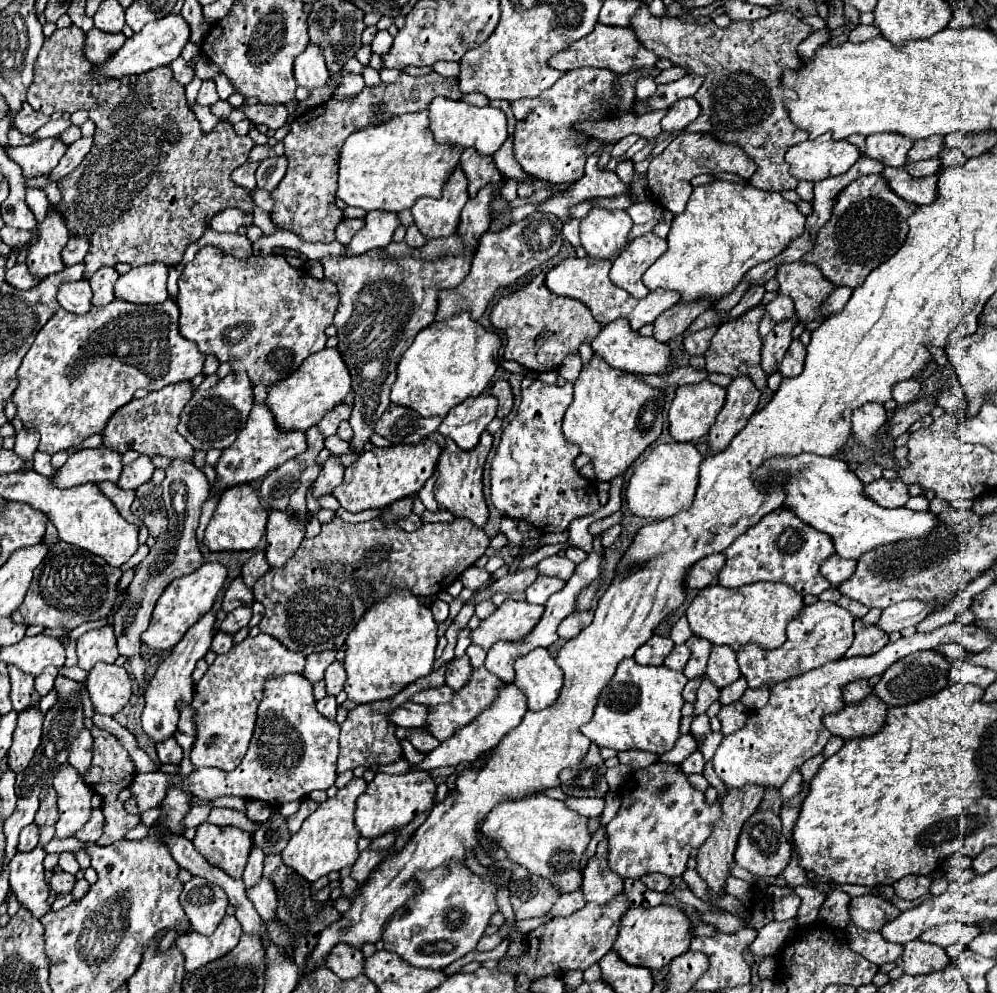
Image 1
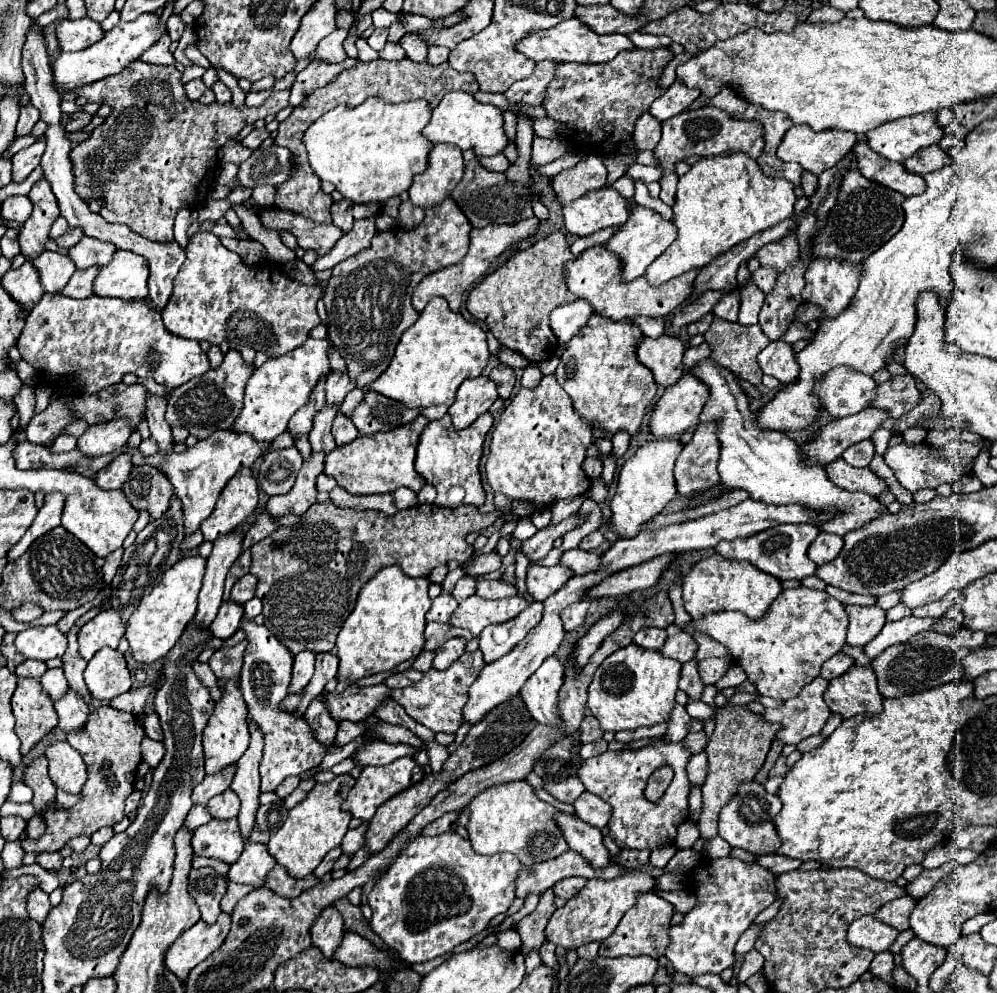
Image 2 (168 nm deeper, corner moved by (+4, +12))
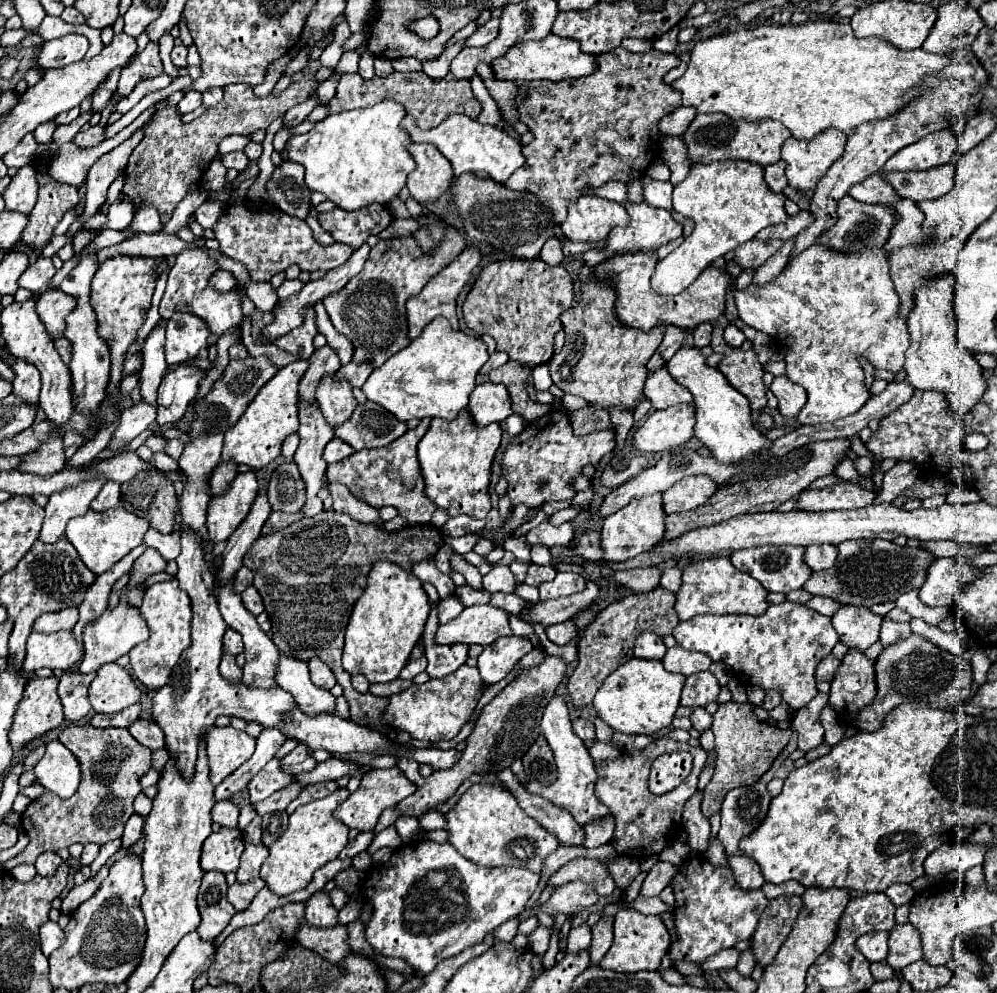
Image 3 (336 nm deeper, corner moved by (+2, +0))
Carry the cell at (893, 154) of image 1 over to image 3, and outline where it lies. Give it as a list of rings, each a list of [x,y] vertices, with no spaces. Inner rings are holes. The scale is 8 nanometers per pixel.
[[[942,129],[926,135],[922,141],[900,149],[884,165],[884,171],[922,171],[944,165],[958,149],[958,135],[950,129]]]

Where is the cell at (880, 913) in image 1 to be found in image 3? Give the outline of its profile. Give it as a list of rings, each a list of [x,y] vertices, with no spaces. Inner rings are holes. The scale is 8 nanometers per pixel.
[[[910,923],[896,925],[890,931],[890,953],[886,957],[890,967],[900,971],[906,965],[920,959],[922,959],[922,945],[920,945],[918,931]]]

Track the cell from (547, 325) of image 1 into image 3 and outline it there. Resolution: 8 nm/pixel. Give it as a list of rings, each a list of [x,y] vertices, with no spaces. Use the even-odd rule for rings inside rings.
[[[504,259],[496,263],[488,263],[478,273],[472,289],[466,293],[466,299],[462,303],[462,317],[468,329],[472,329],[476,335],[490,335],[496,341],[496,351],[508,353],[510,359],[528,365],[538,367],[550,361],[554,353],[554,335],[562,329],[560,327],[560,315],[562,311],[570,309],[572,305],[572,279],[566,273],[564,267],[550,267],[542,259],[536,261],[524,261],[524,259]]]

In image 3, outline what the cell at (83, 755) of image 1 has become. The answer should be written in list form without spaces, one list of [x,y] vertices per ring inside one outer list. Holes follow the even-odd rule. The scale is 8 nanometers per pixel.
[[[80,671],[64,673],[60,677],[58,695],[60,695],[60,701],[64,705],[66,721],[76,723],[92,711],[92,705],[88,701],[88,687],[90,687],[94,677],[96,677],[96,673],[82,675]]]

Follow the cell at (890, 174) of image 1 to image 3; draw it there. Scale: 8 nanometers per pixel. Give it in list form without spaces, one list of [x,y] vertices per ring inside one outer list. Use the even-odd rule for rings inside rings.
[[[870,175],[866,181],[854,185],[850,193],[854,199],[862,203],[882,203],[882,205],[894,205],[900,201],[898,193],[890,189],[890,185],[880,175]]]

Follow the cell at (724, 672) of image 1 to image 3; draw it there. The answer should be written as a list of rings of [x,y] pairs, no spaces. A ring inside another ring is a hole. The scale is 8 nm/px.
[[[702,671],[698,675],[690,675],[682,689],[682,701],[684,707],[704,707],[710,701],[716,701],[720,693],[720,685],[716,677],[710,671]]]

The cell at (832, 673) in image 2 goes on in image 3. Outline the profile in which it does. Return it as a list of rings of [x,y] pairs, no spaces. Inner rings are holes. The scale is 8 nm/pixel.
[[[830,655],[822,663],[818,663],[818,669],[816,669],[816,689],[820,693],[828,693],[830,691],[830,681],[832,681],[838,665],[840,665],[840,659],[836,659],[834,655]]]

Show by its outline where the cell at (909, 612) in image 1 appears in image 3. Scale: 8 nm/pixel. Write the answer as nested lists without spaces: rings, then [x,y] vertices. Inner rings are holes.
[[[934,559],[920,589],[920,601],[928,607],[952,607],[956,591],[978,577],[978,567],[962,567],[954,559]]]

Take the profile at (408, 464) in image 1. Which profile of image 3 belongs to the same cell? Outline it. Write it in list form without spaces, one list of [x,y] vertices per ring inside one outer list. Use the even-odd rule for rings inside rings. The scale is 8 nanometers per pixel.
[[[422,419],[416,429],[406,431],[402,437],[398,437],[394,443],[390,443],[386,447],[356,451],[354,455],[346,457],[344,461],[328,465],[326,475],[332,483],[346,485],[352,491],[352,495],[356,495],[360,501],[364,501],[376,509],[380,509],[384,505],[396,507],[398,515],[402,515],[410,525],[430,523],[430,517],[438,507],[424,495],[424,481],[422,481],[420,463],[418,463],[418,455],[416,455],[418,441],[424,437],[428,427],[430,427],[430,419]]]

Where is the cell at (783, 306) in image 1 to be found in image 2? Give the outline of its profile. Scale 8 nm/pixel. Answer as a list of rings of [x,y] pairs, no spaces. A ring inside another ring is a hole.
[[[760,267],[758,271],[752,273],[752,281],[756,283],[756,287],[758,287],[762,293],[770,293],[770,291],[774,289],[776,277],[778,277],[778,273],[776,273],[776,269],[772,269],[772,267]]]

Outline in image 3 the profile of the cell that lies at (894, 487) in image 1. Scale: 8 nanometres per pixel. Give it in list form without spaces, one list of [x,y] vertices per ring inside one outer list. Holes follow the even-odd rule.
[[[843,480],[832,489],[806,489],[798,495],[798,511],[828,511],[828,509],[858,509],[872,505],[876,493]]]

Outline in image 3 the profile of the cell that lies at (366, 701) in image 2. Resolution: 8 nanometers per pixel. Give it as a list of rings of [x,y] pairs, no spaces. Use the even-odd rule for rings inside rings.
[[[280,655],[278,661],[278,685],[292,693],[296,699],[298,707],[306,715],[318,715],[318,713],[334,713],[336,707],[336,697],[326,691],[318,689],[310,679],[308,679],[308,663],[298,661],[294,657]]]

